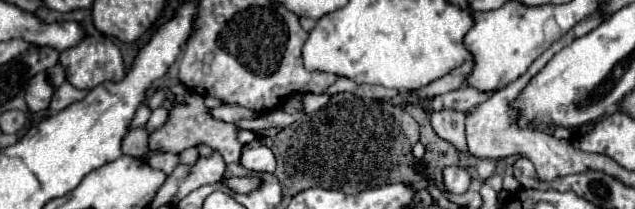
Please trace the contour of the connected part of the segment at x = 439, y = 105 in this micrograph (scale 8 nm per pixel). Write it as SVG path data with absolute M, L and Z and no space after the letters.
M460 87L458 91L450 91L444 95L438 95L432 99L432 107L434 111L442 111L442 109L458 109L462 113L468 113L474 105L486 101L492 93L482 93L482 91L474 91L472 87Z

